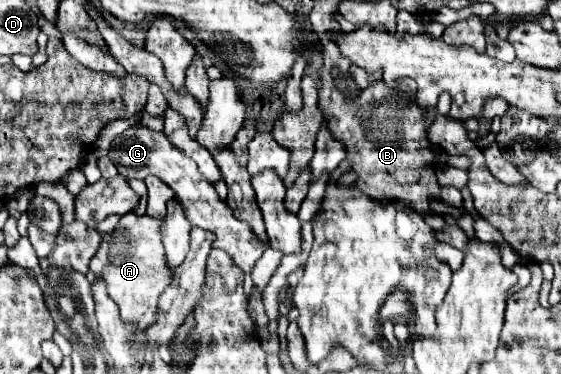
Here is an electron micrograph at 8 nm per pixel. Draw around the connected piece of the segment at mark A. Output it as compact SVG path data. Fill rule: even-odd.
M144 217L144 229L138 225L128 225L122 229L114 229L110 233L102 233L102 243L98 253L90 261L90 271L96 279L104 279L108 285L108 295L120 307L122 319L134 323L138 329L146 329L156 321L158 315L158 299L164 289L170 285L172 271L164 259L164 247L160 243L160 221ZM140 235L150 241L140 241Z

